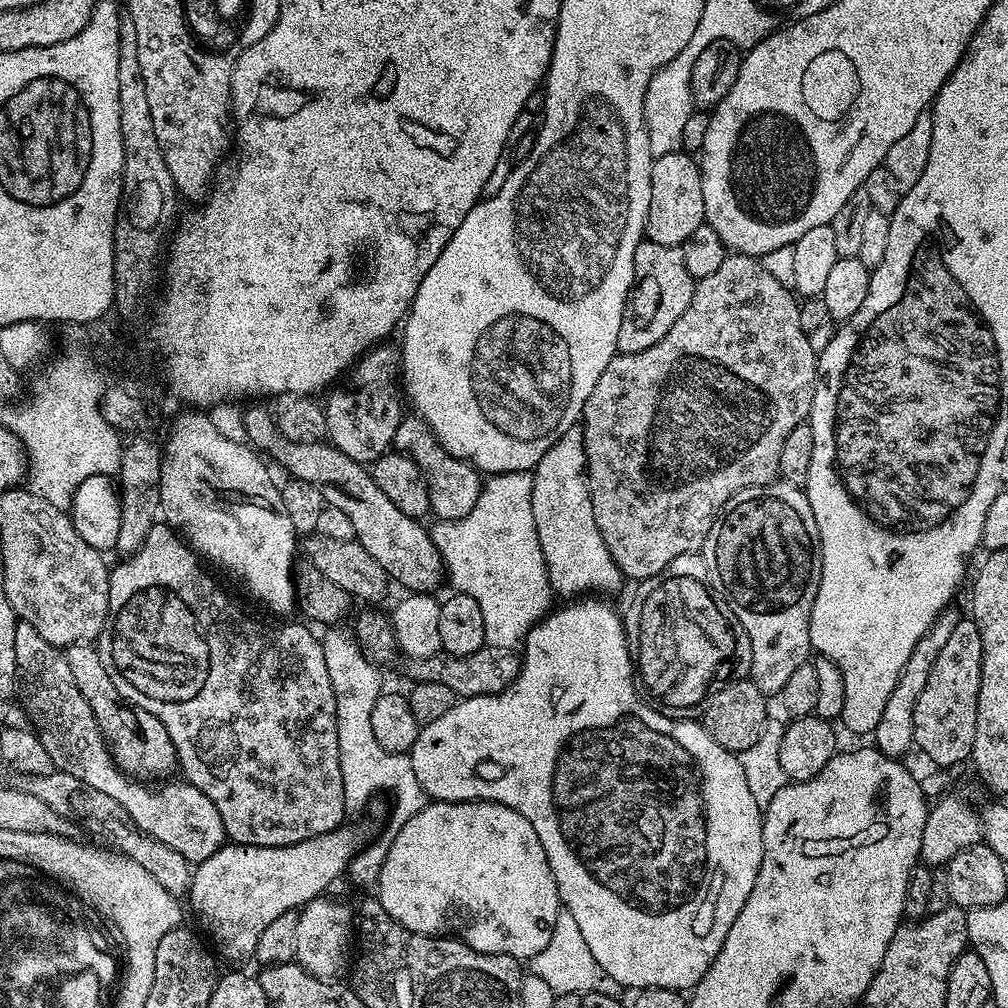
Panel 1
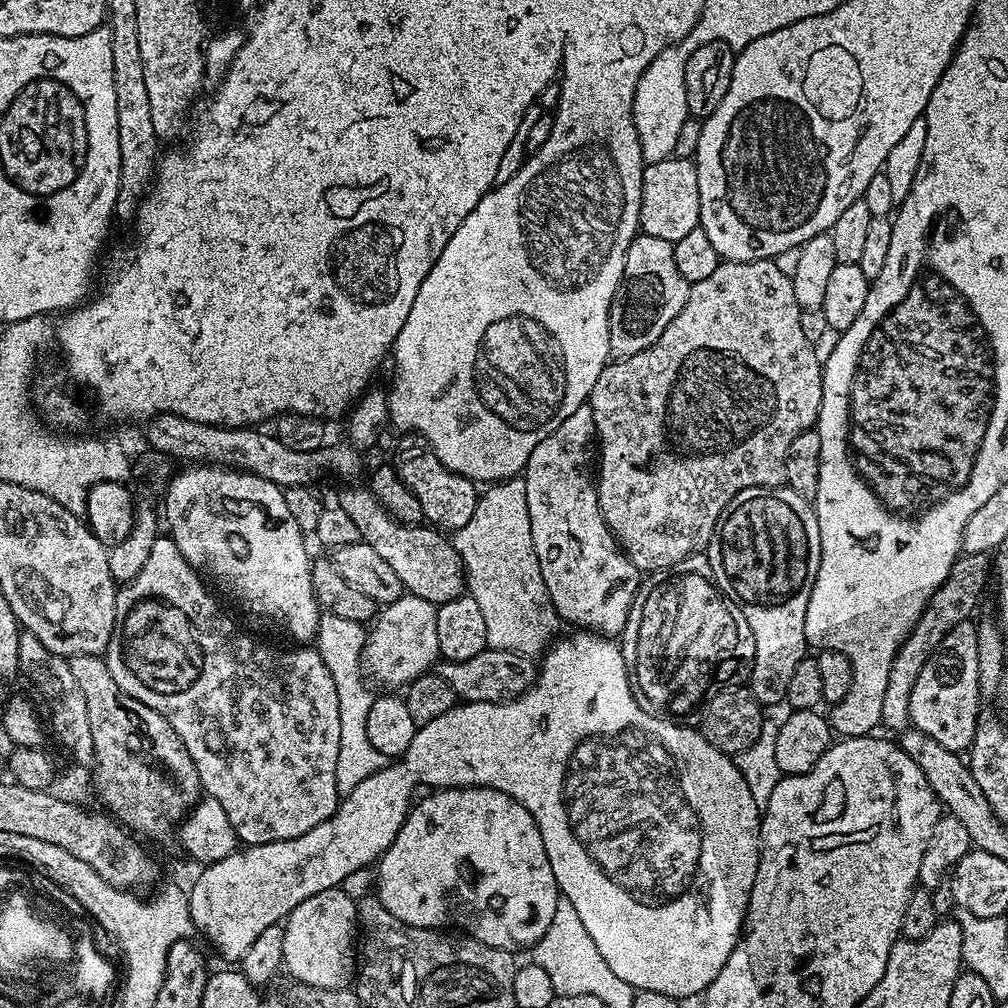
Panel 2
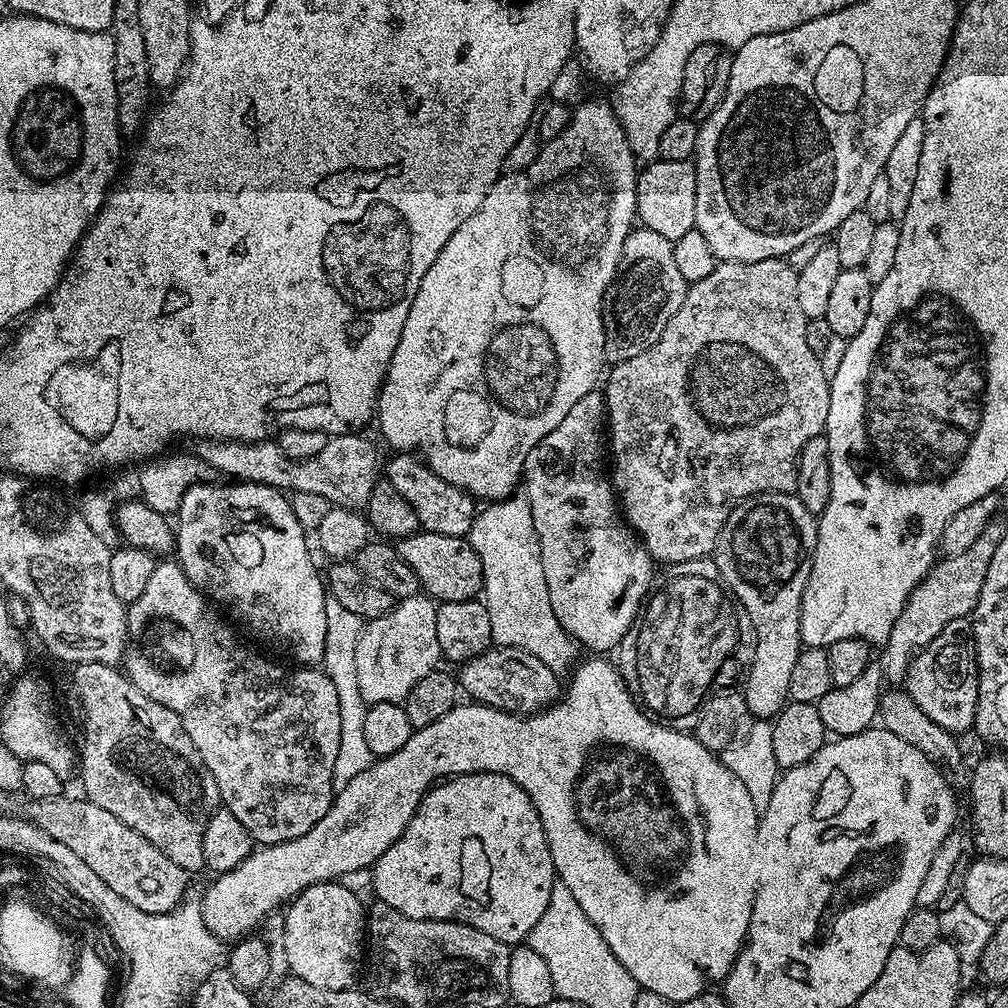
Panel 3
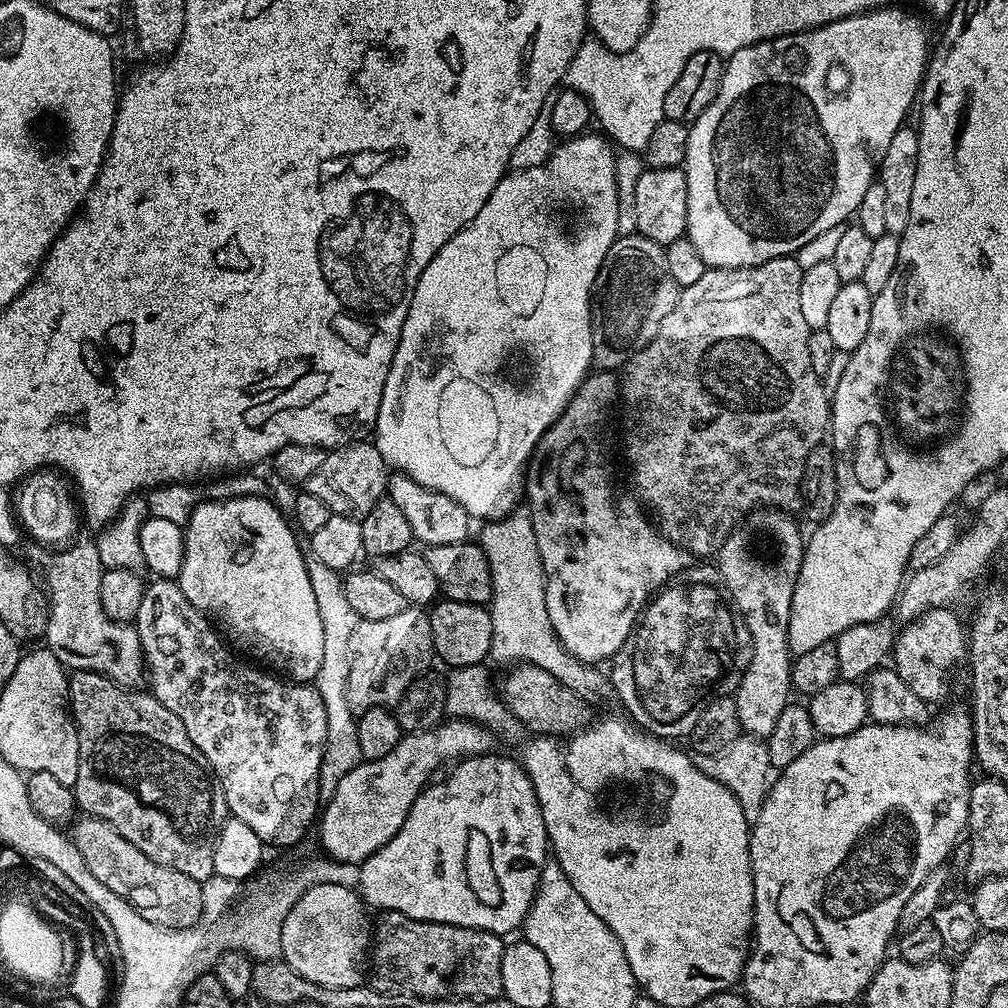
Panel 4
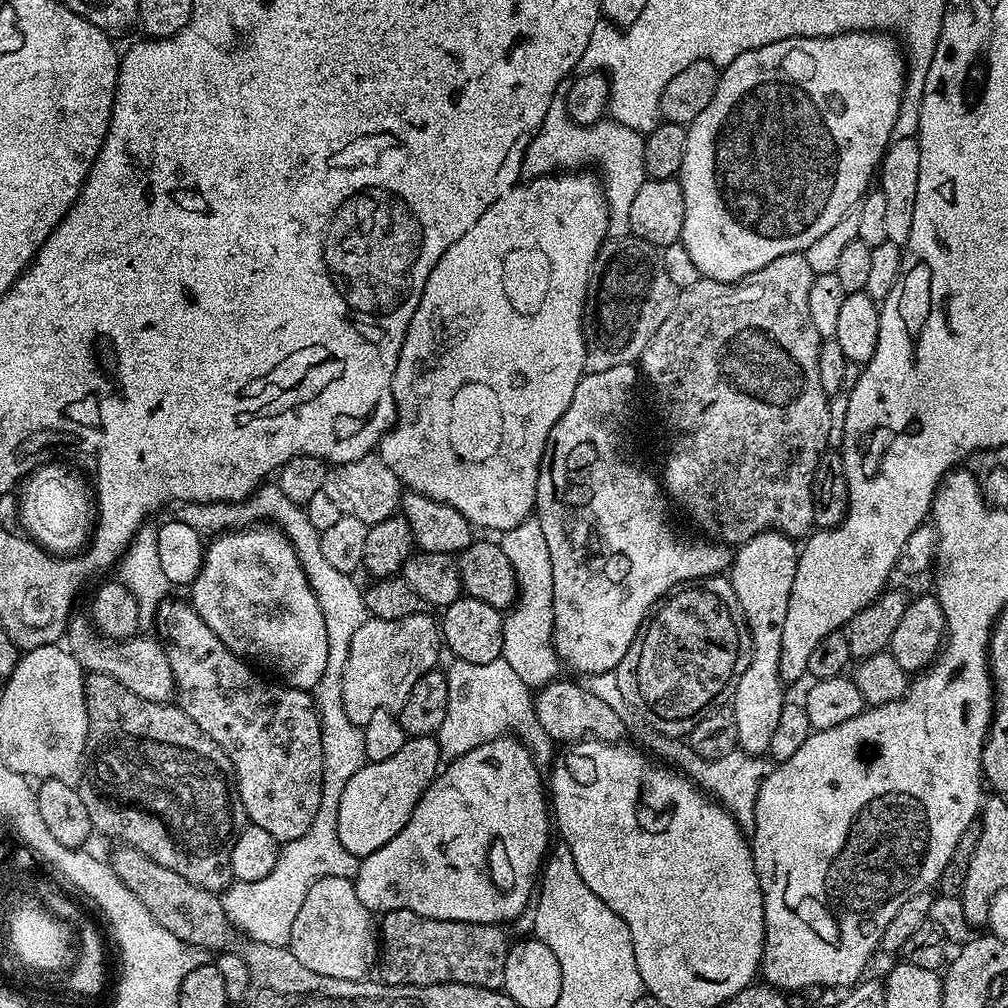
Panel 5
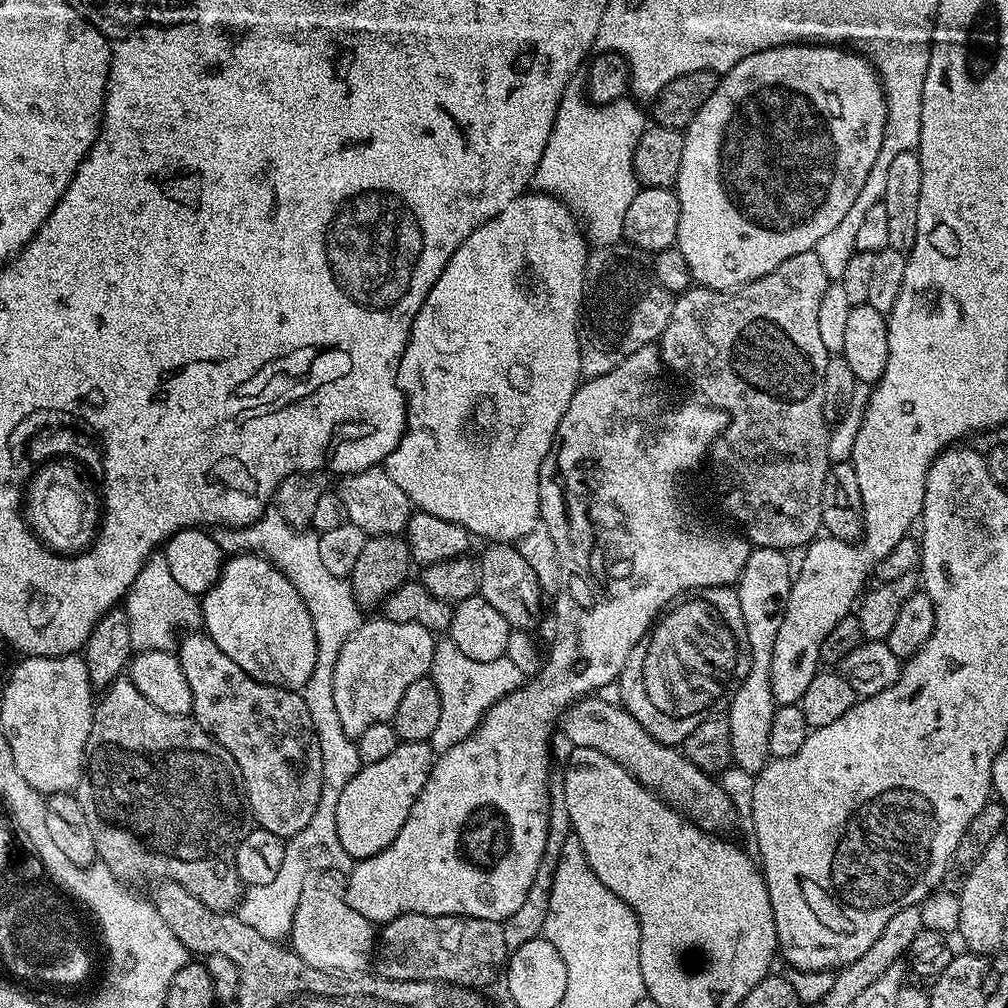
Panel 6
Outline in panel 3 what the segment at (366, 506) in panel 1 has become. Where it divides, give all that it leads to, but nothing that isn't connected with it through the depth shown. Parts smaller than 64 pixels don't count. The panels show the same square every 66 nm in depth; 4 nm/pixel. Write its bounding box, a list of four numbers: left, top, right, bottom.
[398,530,484,604]

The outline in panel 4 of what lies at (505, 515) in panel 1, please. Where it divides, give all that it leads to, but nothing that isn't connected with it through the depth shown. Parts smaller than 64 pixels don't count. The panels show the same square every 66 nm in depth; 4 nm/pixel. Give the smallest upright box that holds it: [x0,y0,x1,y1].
[478,510,610,698]

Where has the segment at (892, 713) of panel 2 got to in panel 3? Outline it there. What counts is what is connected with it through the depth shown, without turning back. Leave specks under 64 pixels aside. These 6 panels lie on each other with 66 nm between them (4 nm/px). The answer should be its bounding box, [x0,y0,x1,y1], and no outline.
[878,518,1006,686]

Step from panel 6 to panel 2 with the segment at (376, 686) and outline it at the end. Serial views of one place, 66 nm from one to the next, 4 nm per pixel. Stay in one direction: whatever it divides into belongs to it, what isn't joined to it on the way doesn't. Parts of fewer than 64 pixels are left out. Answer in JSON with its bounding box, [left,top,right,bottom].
[360,594,440,690]

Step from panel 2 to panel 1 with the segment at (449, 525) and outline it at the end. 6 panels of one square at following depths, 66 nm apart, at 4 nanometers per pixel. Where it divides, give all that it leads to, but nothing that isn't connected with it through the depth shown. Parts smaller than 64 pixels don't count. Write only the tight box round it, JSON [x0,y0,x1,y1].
[392,415,482,521]

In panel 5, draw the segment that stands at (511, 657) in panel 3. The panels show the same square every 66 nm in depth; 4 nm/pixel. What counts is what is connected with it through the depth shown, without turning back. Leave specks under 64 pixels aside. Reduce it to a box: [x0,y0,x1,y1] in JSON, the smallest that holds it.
[534,678,626,744]

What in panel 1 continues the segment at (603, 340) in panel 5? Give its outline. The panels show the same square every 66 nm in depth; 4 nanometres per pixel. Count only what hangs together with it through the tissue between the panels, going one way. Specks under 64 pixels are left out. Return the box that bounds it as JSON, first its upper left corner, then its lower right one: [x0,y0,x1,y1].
[618,238,694,353]

